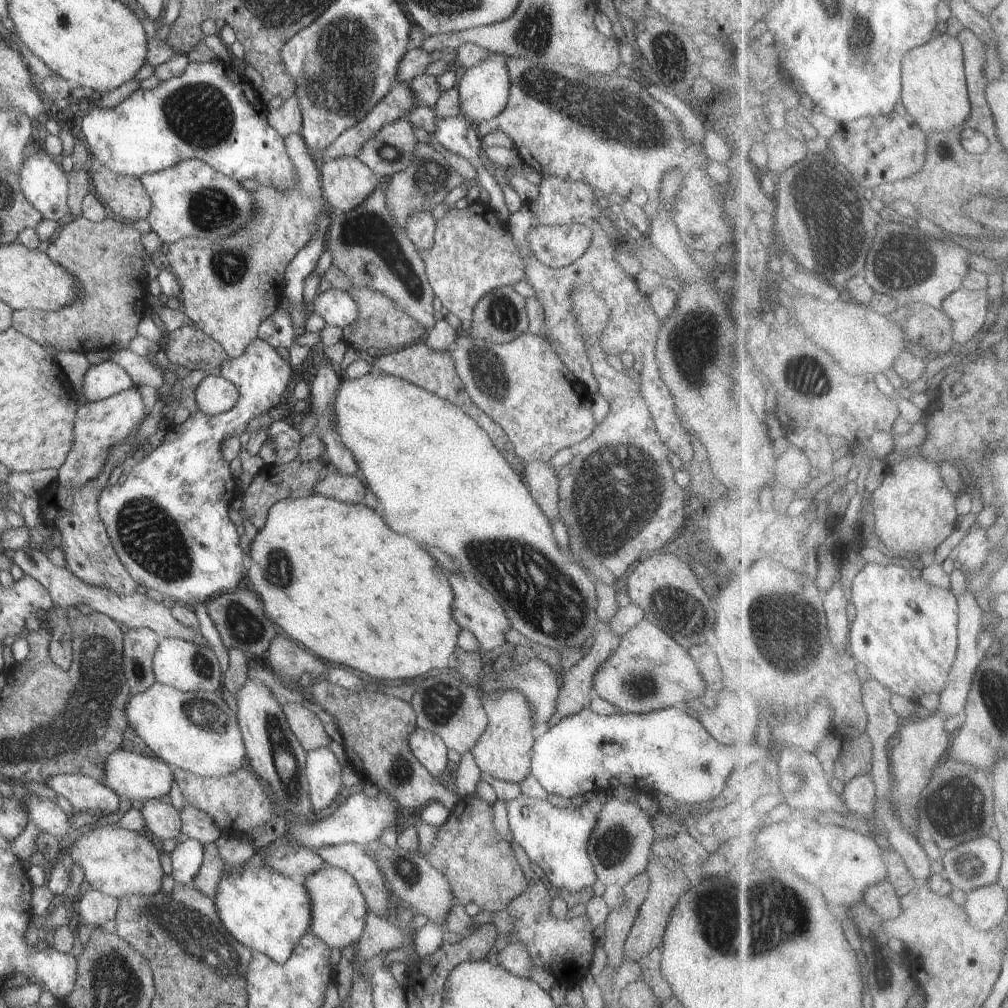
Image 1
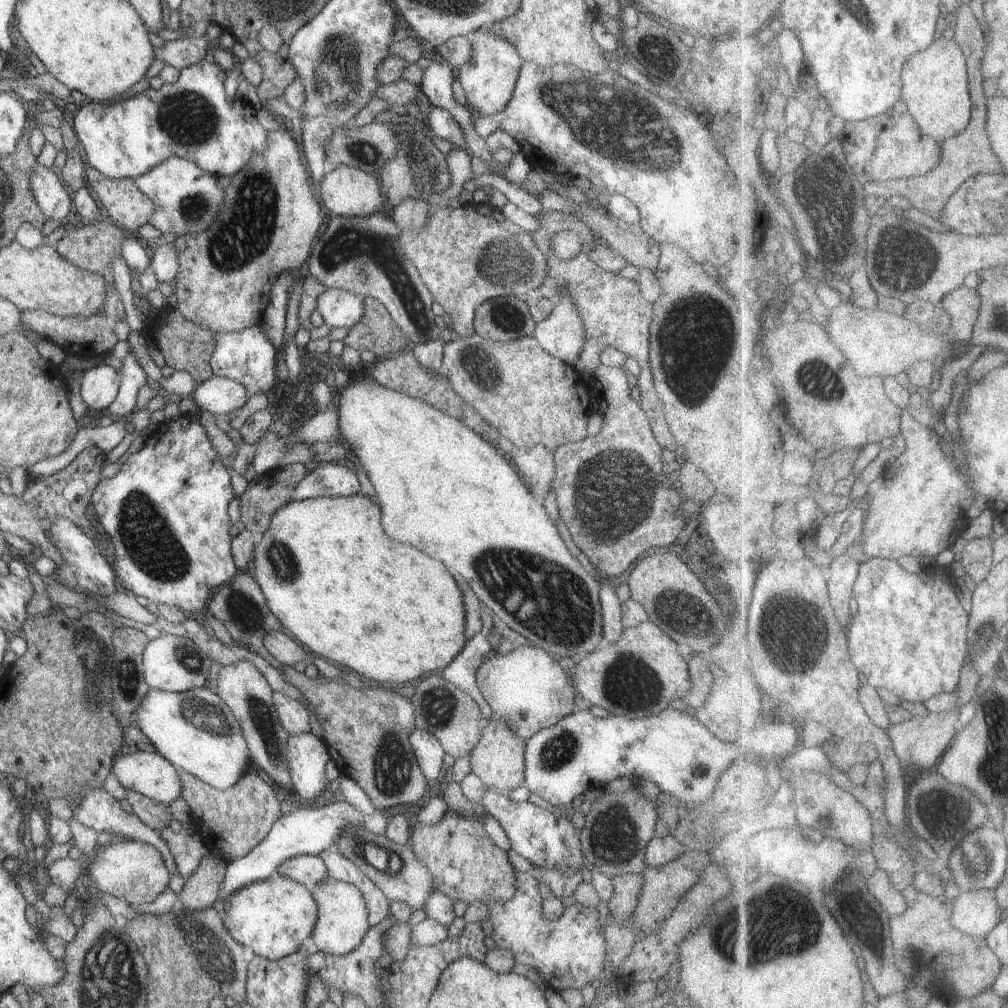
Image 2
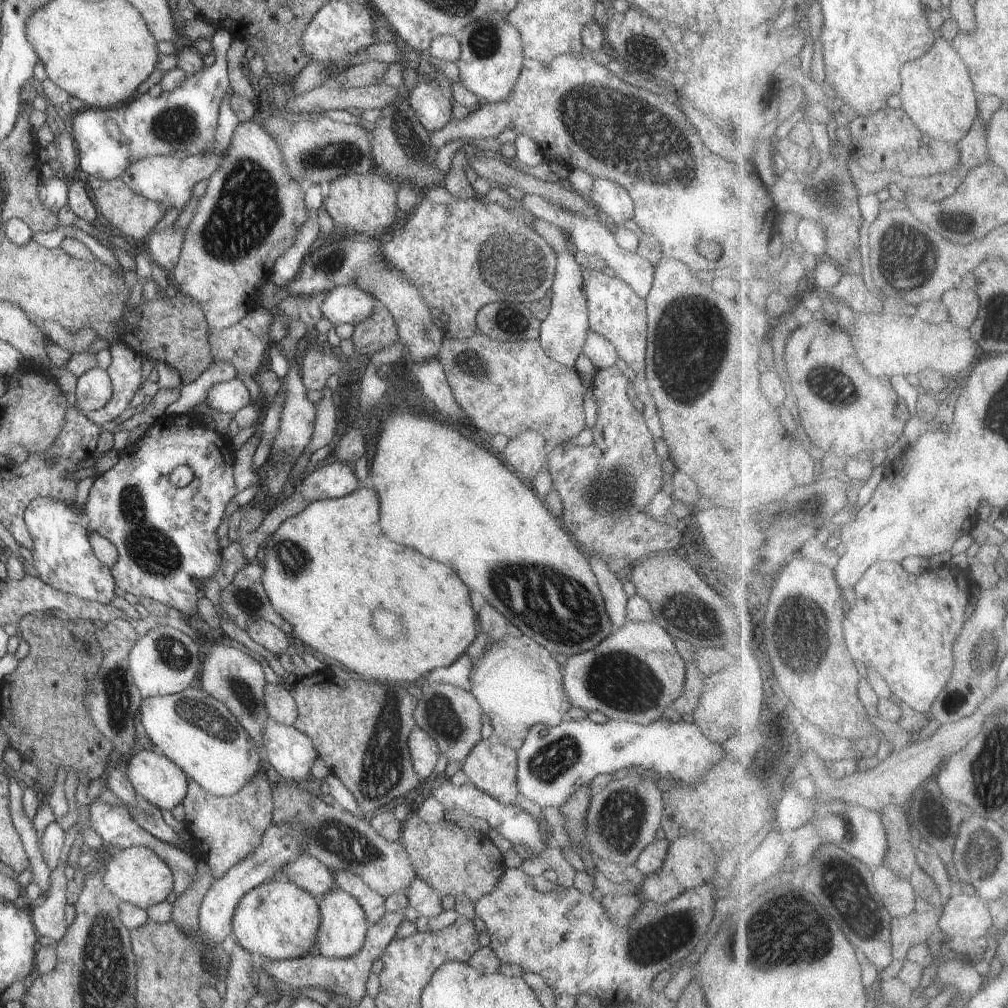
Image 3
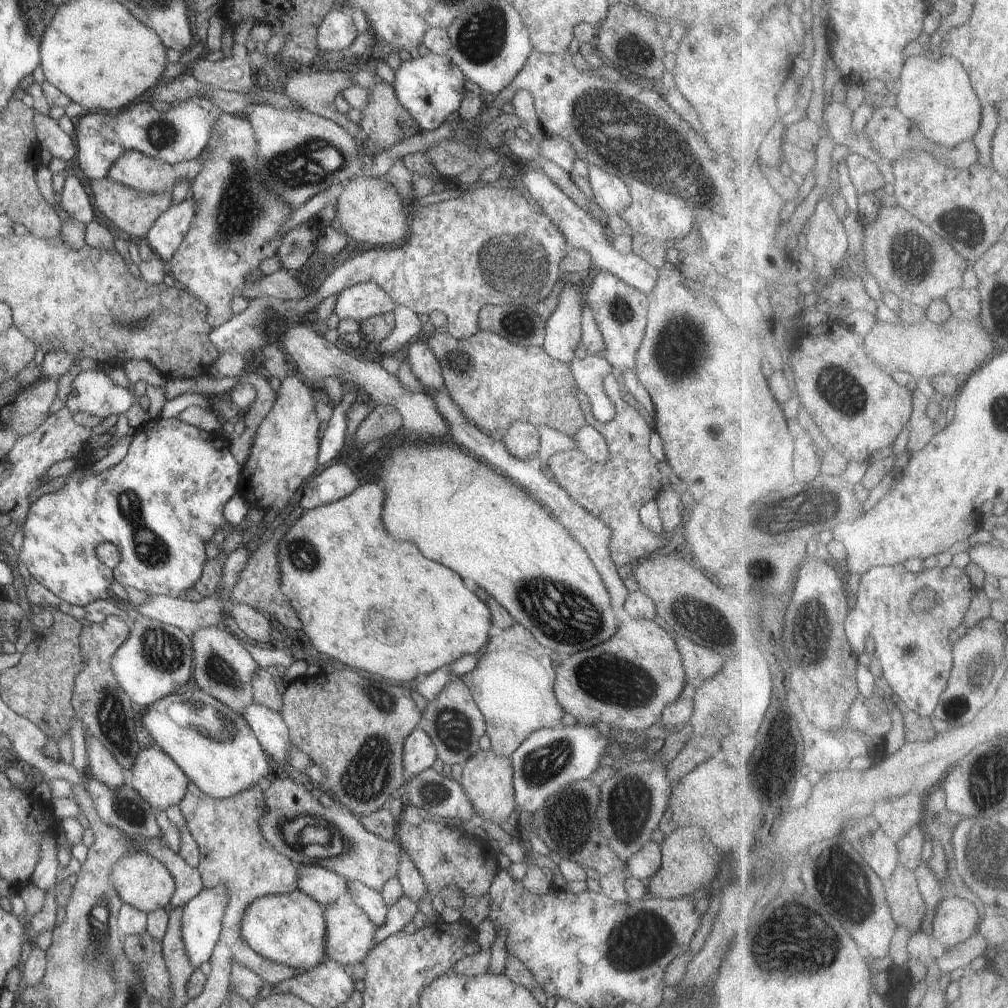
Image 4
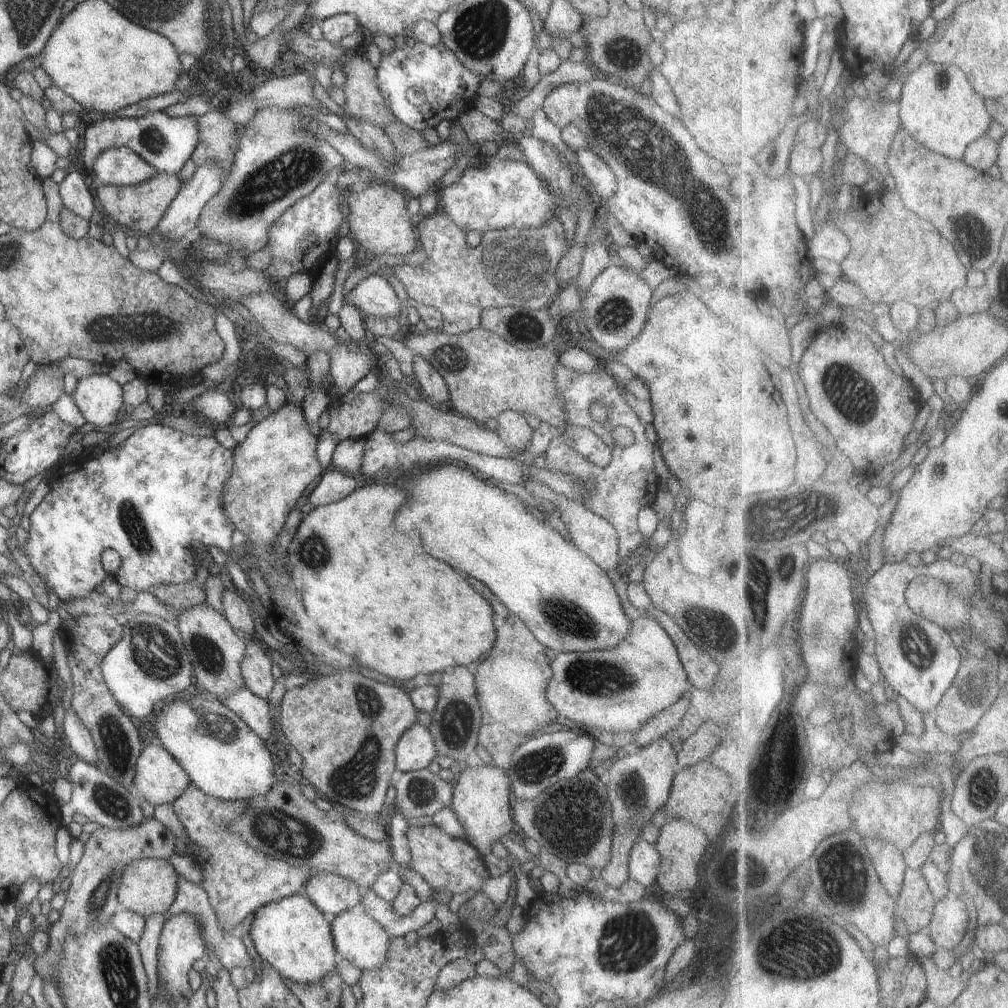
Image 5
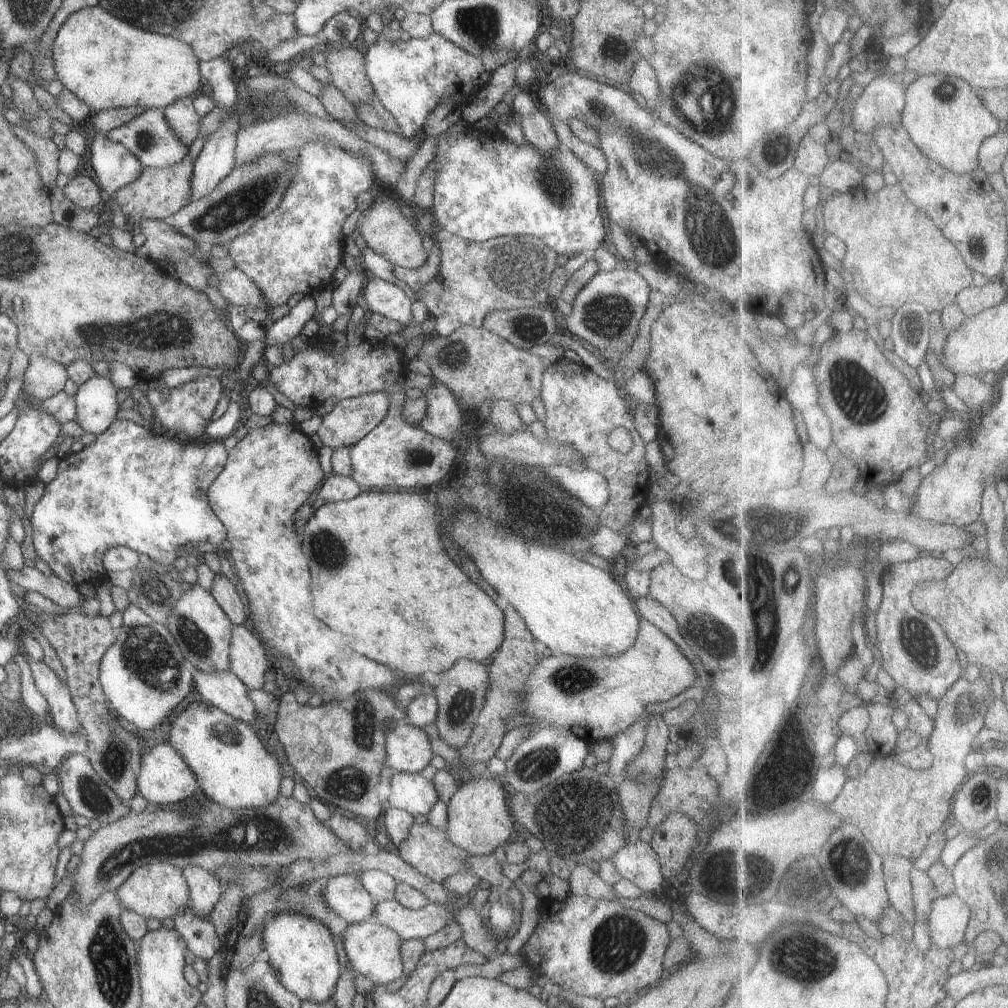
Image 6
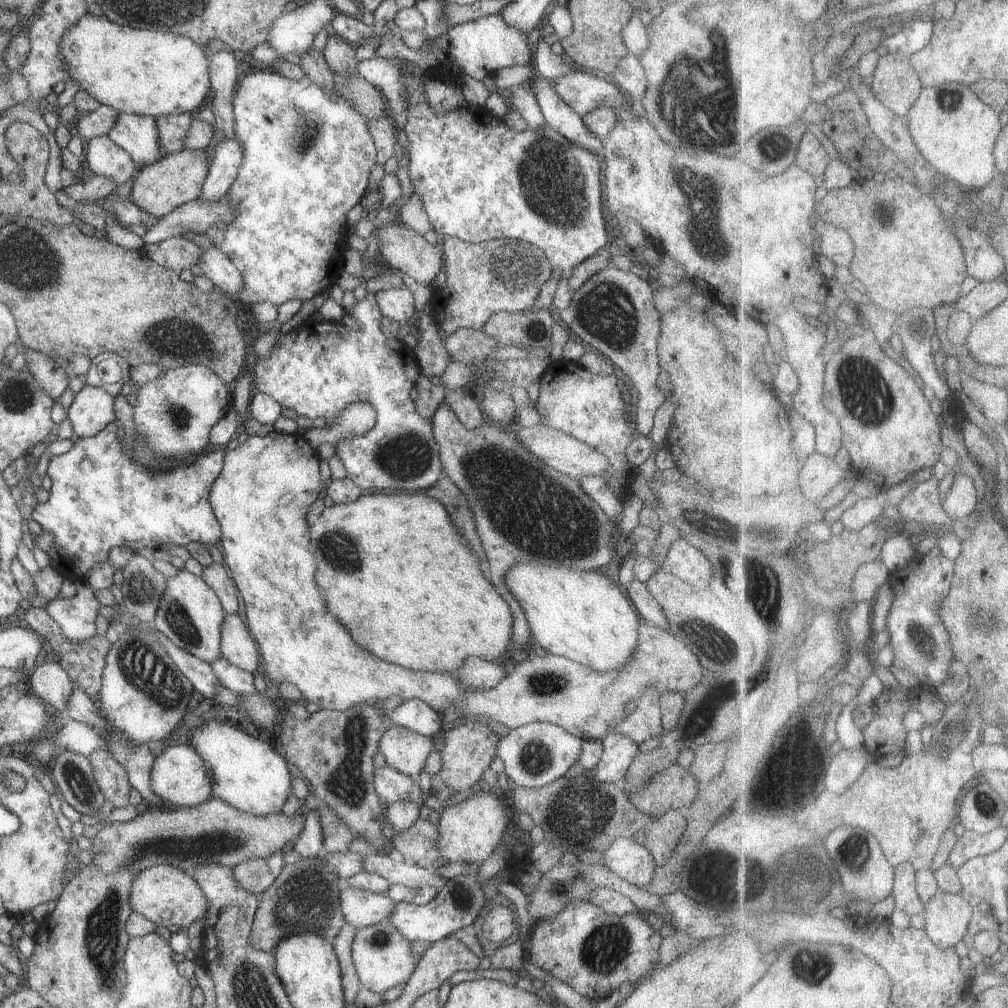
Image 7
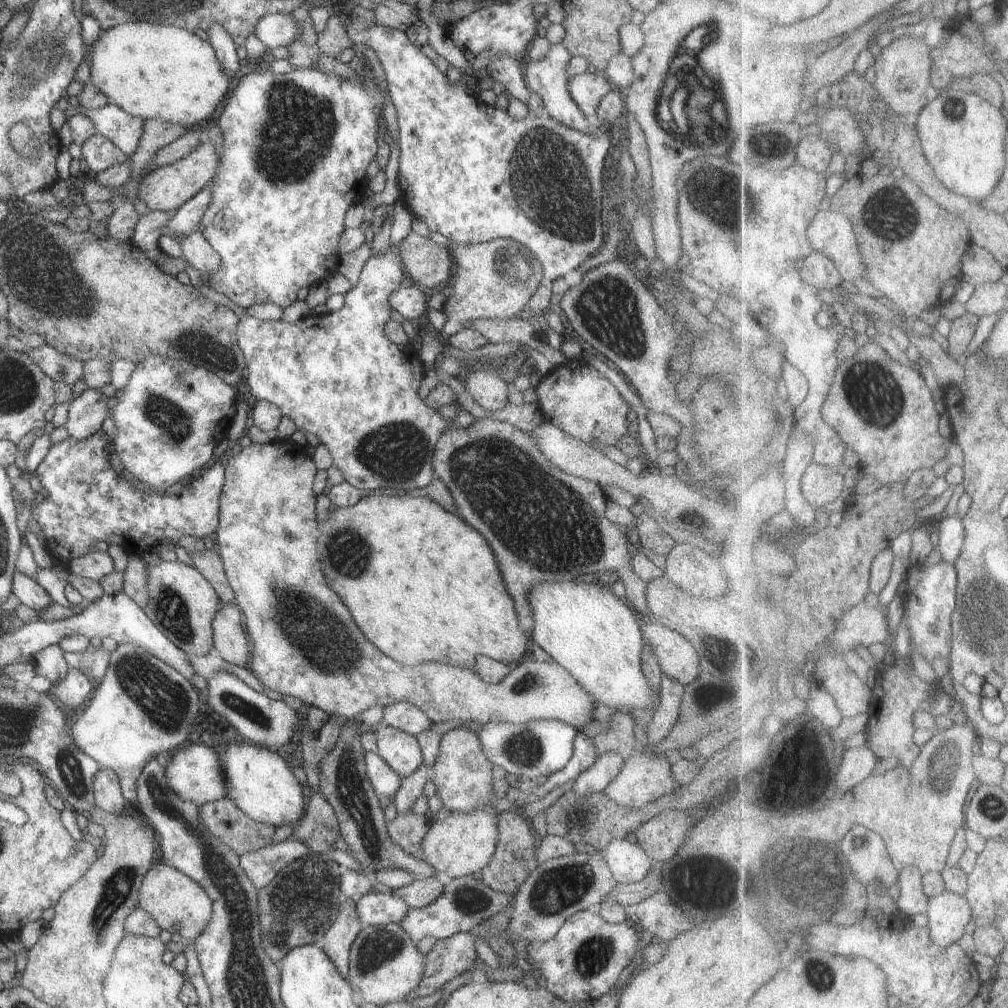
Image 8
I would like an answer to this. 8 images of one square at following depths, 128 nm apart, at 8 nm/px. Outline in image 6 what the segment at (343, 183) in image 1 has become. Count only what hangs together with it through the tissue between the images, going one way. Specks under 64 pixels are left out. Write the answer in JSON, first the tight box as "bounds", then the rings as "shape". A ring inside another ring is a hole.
{"bounds":[357,192,429,270],"shape":[[[384,192],[378,198],[373,198],[372,206],[362,213],[357,227],[368,248],[382,256],[388,263],[418,270],[427,262],[429,252],[424,248],[422,236],[415,230],[413,220],[401,215],[403,203],[390,193]]]}

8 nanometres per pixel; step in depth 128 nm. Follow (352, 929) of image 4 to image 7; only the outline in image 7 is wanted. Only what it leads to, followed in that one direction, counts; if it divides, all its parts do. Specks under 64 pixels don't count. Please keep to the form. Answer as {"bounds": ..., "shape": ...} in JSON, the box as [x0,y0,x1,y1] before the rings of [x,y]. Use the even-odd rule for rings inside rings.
{"bounds":[351,919,416,993],"shape":[[[388,919],[359,929],[352,941],[351,951],[353,963],[364,988],[384,993],[403,982],[406,984],[415,969],[414,961],[416,959],[410,943]]]}

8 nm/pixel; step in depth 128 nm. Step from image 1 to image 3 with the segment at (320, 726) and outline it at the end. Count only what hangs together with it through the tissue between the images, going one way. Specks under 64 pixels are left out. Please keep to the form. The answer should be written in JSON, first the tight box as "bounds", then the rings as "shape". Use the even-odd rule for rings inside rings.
{"bounds":[265,682,299,727],"shape":[[[267,682],[265,707],[270,720],[285,727],[294,726],[299,710],[294,697],[284,688],[284,685],[272,685]]]}

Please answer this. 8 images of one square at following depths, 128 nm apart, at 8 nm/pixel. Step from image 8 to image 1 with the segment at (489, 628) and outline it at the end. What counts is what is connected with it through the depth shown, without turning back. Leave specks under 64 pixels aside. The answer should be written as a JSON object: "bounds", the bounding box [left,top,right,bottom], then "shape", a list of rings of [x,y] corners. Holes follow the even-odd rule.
{"bounds":[245,493,461,680],"shape":[[[314,493],[307,497],[285,498],[275,502],[267,512],[264,526],[256,533],[250,543],[250,552],[247,557],[247,572],[245,584],[257,595],[263,604],[262,611],[277,626],[277,628],[308,650],[312,650],[320,659],[336,662],[358,672],[364,672],[378,680],[419,680],[424,676],[437,673],[442,668],[450,668],[455,664],[455,654],[458,651],[457,638],[461,626],[454,620],[451,613],[451,604],[454,600],[453,590],[446,580],[444,568],[434,562],[434,558],[422,550],[416,542],[408,536],[398,534],[382,520],[373,509],[365,504],[353,505],[330,497]]]}

